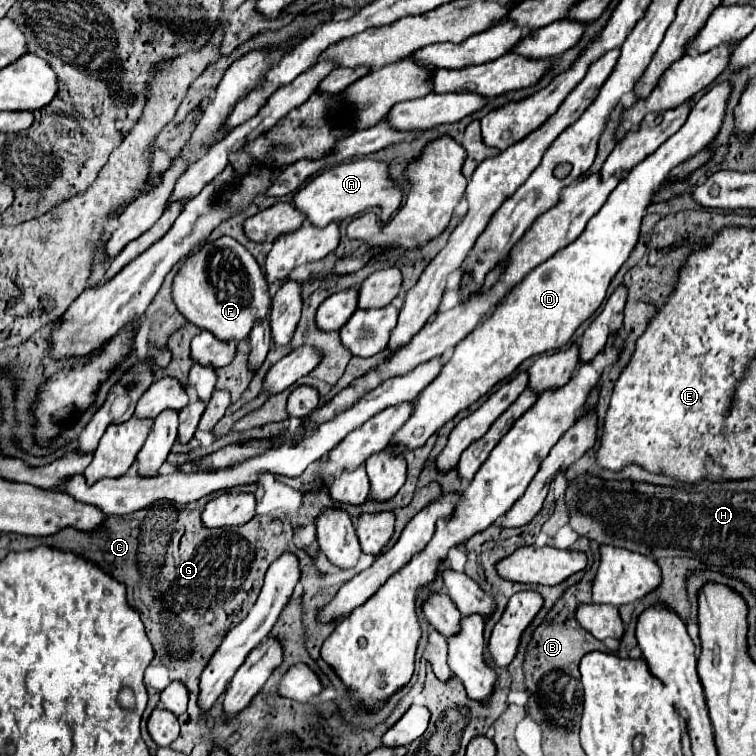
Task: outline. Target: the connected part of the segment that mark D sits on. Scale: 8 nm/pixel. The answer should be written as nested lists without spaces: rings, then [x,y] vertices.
[[[728,82],[716,84],[694,104],[692,110],[690,110],[690,104],[686,102],[674,110],[666,110],[662,116],[648,114],[642,120],[638,132],[630,132],[624,140],[620,140],[614,146],[608,160],[604,162],[600,170],[600,178],[626,174],[636,164],[638,166],[630,174],[626,174],[622,182],[612,190],[606,204],[588,222],[586,230],[572,244],[558,250],[552,258],[536,266],[518,286],[514,286],[506,294],[502,304],[494,308],[494,312],[486,316],[480,322],[480,326],[476,326],[476,330],[470,332],[456,346],[450,362],[422,390],[416,404],[404,402],[402,406],[390,406],[378,412],[360,428],[352,430],[338,446],[334,446],[328,452],[328,462],[316,472],[316,476],[320,478],[320,486],[328,484],[328,478],[334,478],[336,474],[344,470],[352,470],[364,464],[370,454],[384,450],[388,444],[396,446],[400,452],[422,446],[436,430],[440,430],[460,410],[468,408],[480,396],[490,392],[494,384],[508,378],[526,358],[548,352],[548,350],[558,350],[564,344],[568,344],[574,330],[598,310],[598,306],[606,298],[606,290],[612,278],[616,276],[620,266],[626,262],[626,258],[634,250],[638,242],[638,234],[640,234],[640,224],[642,224],[648,204],[652,202],[652,196],[664,184],[664,180],[674,170],[674,166],[698,154],[698,150],[706,148],[712,142],[712,138],[718,134],[724,112],[726,112],[728,94],[730,94]]]

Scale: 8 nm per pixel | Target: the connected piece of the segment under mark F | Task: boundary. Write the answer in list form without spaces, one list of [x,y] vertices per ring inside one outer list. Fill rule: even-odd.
[[[220,236],[214,242],[204,242],[182,262],[172,282],[172,298],[180,314],[194,326],[210,330],[224,342],[240,342],[248,336],[252,324],[266,318],[270,312],[266,286],[266,278],[256,258],[234,238]]]

